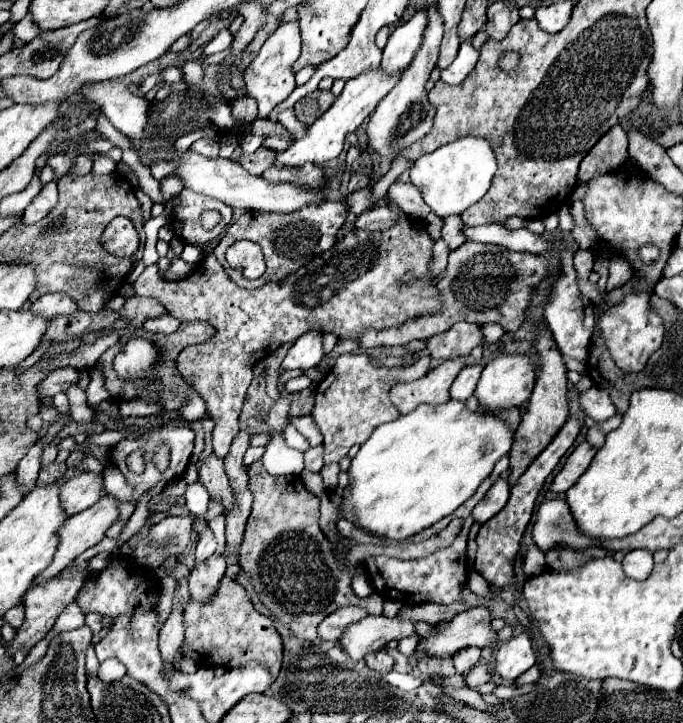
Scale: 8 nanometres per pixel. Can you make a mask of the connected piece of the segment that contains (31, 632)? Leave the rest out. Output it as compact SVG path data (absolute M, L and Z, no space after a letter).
M86 569L74 573L72 577L54 577L54 579L46 581L46 583L42 583L42 585L32 587L32 589L28 591L28 595L24 595L26 621L24 621L24 625L18 629L18 633L16 633L14 641L10 643L10 647L6 649L6 655L8 655L8 657L14 657L16 649L20 649L20 647L32 649L40 639L44 639L46 633L54 627L58 615L60 615L60 613L74 601L74 597L78 595L78 591L80 591L84 579L86 579Z

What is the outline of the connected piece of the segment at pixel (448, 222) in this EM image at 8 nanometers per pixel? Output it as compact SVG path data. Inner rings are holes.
M452 215L452 217L448 217L448 219L444 219L444 229L442 229L442 239L444 239L444 243L448 245L448 249L450 251L454 251L454 249L458 249L464 241L466 241L466 237L464 237L464 233L462 233L462 219L460 217L456 217L456 215Z

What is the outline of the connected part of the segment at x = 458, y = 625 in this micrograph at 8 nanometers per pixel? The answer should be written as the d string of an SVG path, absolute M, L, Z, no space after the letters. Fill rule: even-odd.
M476 607L454 615L444 627L434 625L420 641L414 657L452 657L466 647L488 647L496 643L496 631L490 629L490 613L486 607Z

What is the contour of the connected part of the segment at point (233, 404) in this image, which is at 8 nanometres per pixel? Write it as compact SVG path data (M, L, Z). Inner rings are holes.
M400 211L400 219L396 227L388 231L362 231L356 229L344 235L330 251L312 259L306 267L298 269L296 273L288 275L280 283L268 283L260 289L242 289L238 287L224 271L224 267L216 261L210 253L206 259L196 267L196 271L180 281L166 281L158 275L156 265L144 269L144 273L136 279L134 289L140 297L152 297L160 301L166 311L180 319L180 321L208 321L216 327L216 335L206 343L188 346L178 355L178 371L200 391L204 401L208 403L208 413L214 419L216 427L214 435L214 455L226 457L232 439L238 435L238 417L242 411L242 403L246 397L246 389L252 381L252 367L262 359L260 353L266 357L268 353L276 351L282 343L296 341L306 331L322 331L334 333L338 339L358 339L366 329L388 329L402 325L408 319L432 313L440 307L438 289L430 279L426 279L432 261L432 239L424 229L422 221L414 221ZM406 273L414 273L418 277L416 283L402 287L398 279Z

